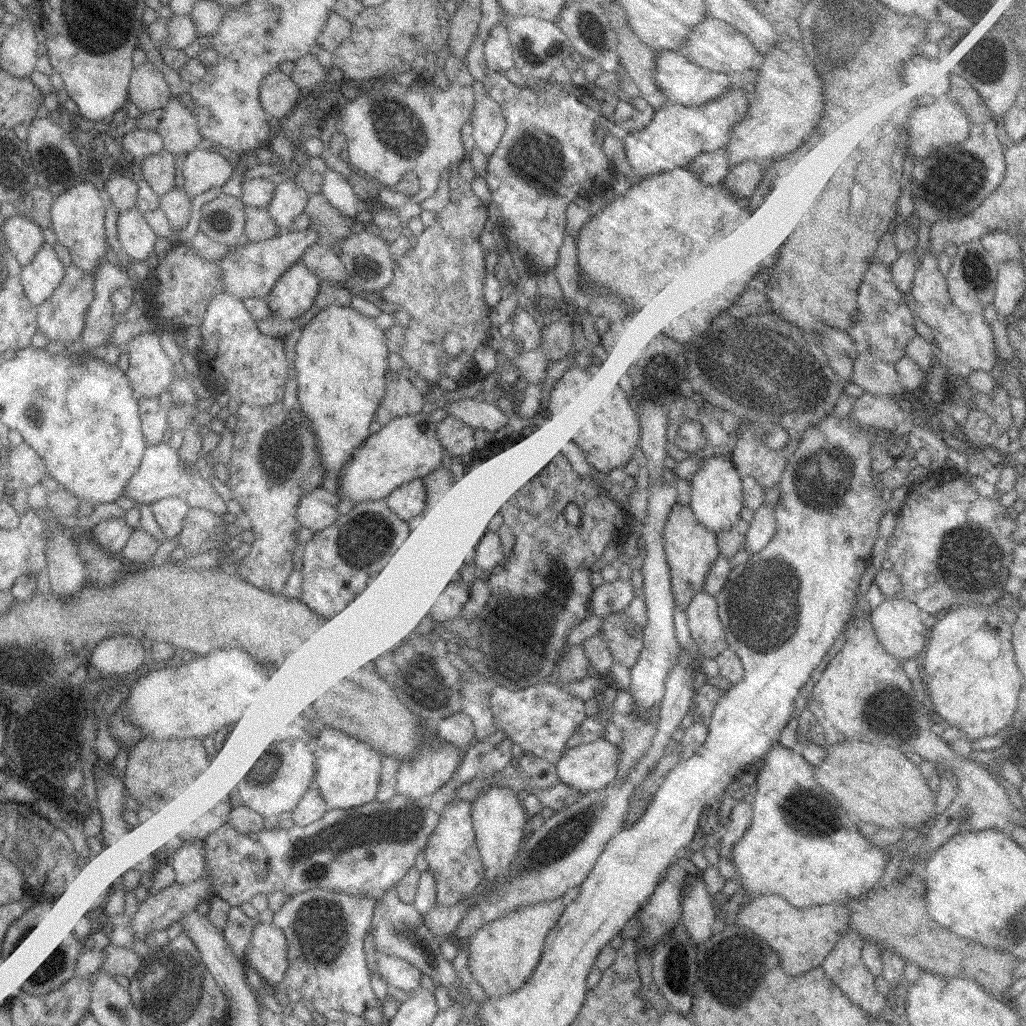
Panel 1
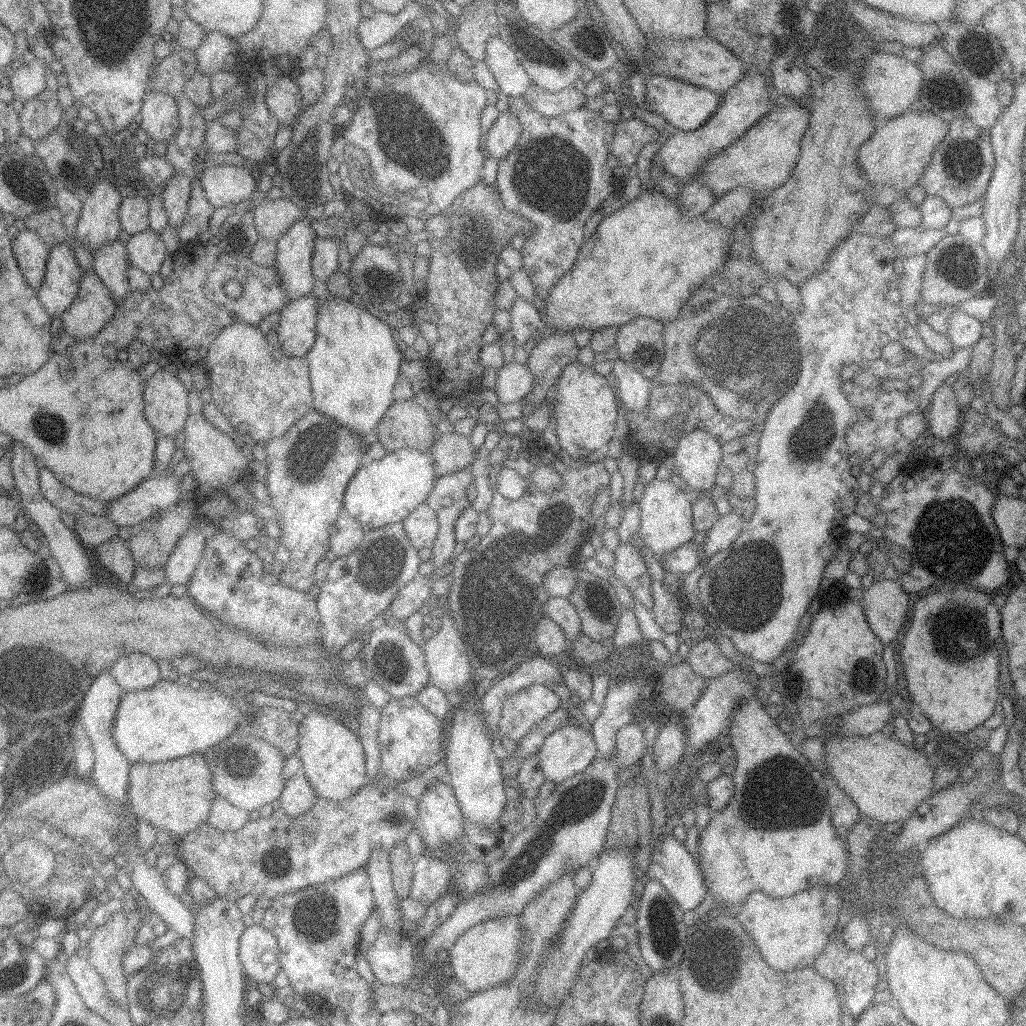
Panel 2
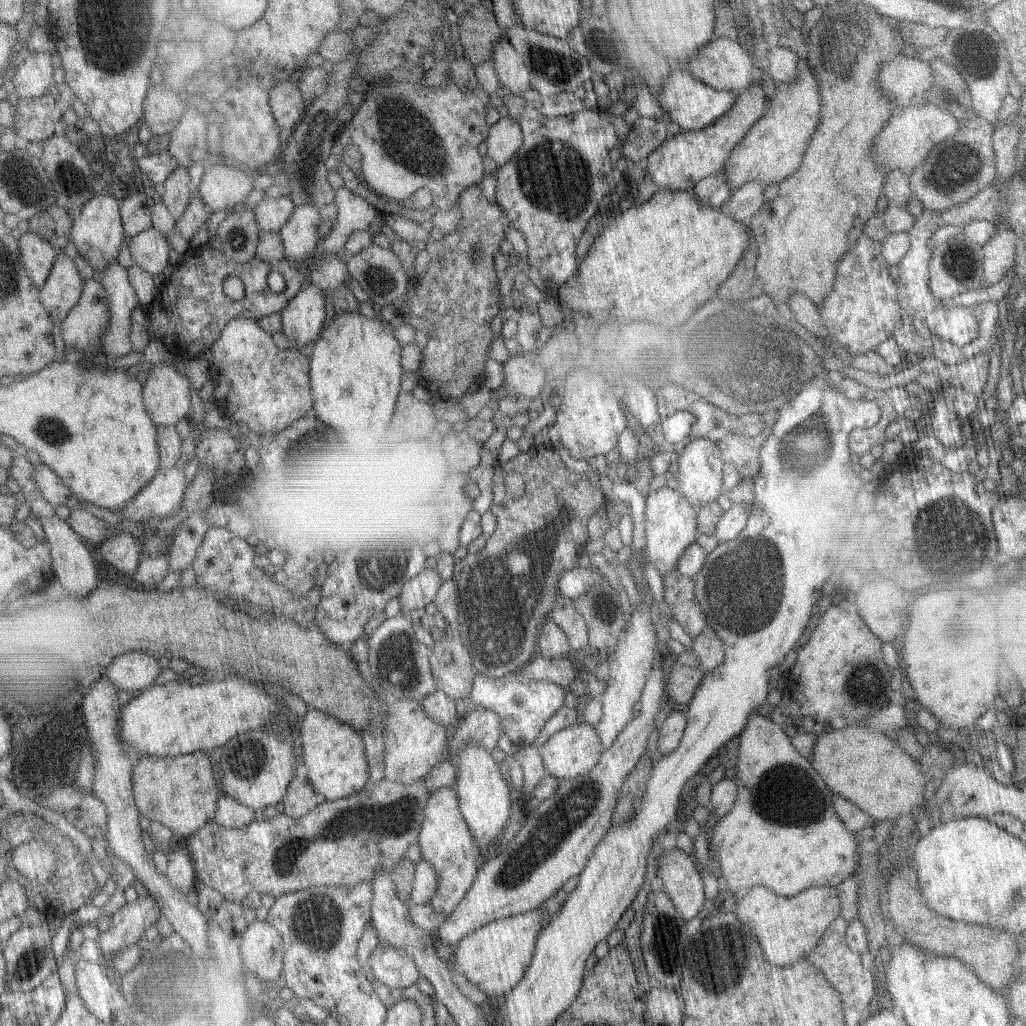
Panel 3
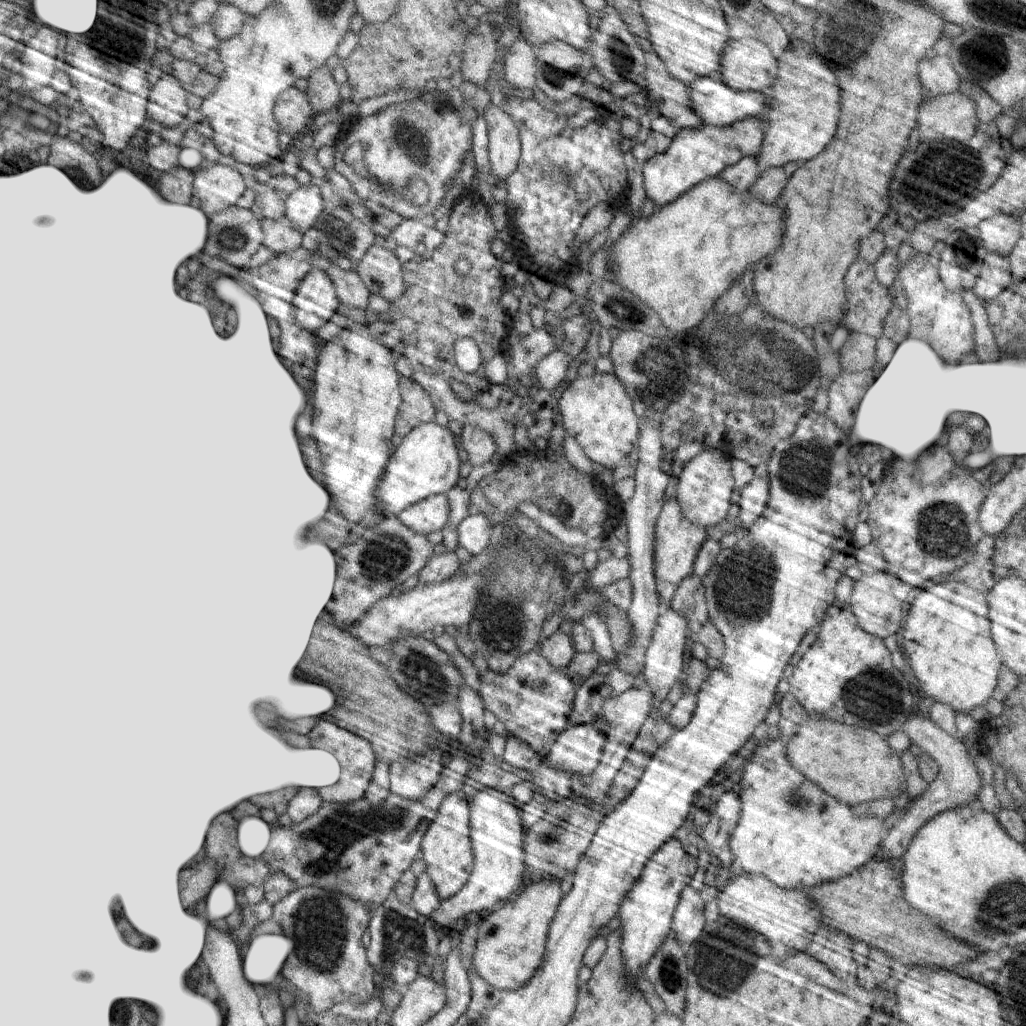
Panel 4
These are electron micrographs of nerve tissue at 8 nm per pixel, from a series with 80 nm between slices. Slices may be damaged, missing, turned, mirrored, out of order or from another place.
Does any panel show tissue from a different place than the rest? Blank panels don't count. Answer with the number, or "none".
none

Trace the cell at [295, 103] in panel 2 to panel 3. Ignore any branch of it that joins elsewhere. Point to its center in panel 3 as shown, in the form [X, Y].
[286, 102]

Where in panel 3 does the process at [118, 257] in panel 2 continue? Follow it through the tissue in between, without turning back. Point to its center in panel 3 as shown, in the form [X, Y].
[116, 277]

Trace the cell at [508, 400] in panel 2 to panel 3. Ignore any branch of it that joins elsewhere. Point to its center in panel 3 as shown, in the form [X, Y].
[522, 379]

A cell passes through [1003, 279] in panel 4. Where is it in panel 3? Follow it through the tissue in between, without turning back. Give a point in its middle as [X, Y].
[999, 251]

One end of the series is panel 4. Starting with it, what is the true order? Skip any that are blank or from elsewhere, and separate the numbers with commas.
4, 1, 3, 2

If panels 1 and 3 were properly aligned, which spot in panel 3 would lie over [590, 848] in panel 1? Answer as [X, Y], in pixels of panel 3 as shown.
[581, 839]

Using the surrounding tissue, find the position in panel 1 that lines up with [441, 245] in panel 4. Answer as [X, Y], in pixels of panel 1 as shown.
[428, 232]

